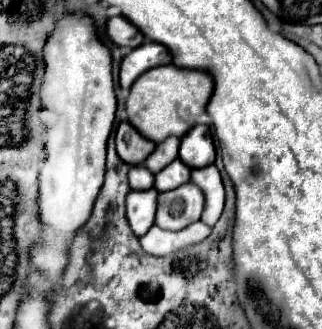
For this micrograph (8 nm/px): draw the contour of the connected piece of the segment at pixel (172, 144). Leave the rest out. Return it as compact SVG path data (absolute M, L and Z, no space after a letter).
M168 137L166 141L162 141L162 143L156 145L152 157L148 157L148 161L144 161L144 165L152 173L158 173L168 163L172 163L174 159L178 159L178 147L180 147L180 139L178 137Z

